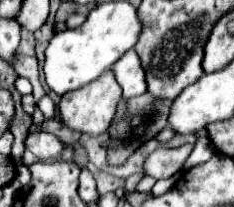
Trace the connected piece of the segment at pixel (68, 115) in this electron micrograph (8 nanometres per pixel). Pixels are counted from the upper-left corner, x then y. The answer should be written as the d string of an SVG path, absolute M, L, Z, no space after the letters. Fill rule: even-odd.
M105 73L103 77L99 77L99 81L93 81L91 85L85 85L83 89L77 89L75 93L65 93L61 97L57 117L65 127L69 127L73 131L97 137L109 129L109 125L115 117L115 109L117 109L119 99L121 99L121 89L115 81L113 73Z

